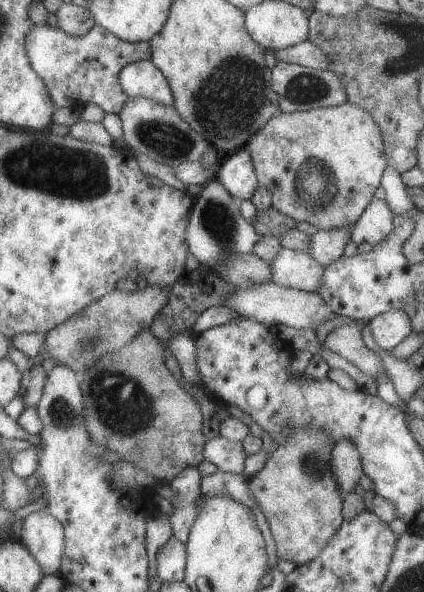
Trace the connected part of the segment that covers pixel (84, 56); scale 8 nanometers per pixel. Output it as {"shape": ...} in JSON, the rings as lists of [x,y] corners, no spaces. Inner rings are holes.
{"shape":[[[48,24],[35,25],[27,34],[25,48],[30,64],[45,82],[55,108],[83,110],[88,104],[97,104],[105,113],[116,115],[129,102],[129,97],[121,88],[119,73],[127,64],[141,60],[151,61],[152,57],[150,41],[130,43],[97,24],[83,36],[71,36]]]}

